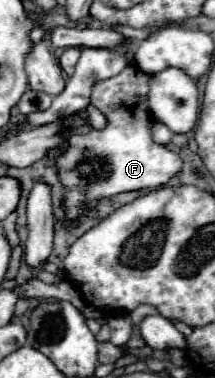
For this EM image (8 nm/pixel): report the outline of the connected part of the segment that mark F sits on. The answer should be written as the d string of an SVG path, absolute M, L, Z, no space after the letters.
M127 66L121 74L93 86L91 104L107 116L109 124L105 130L71 134L67 138L67 152L57 158L57 168L65 190L65 224L77 220L77 216L97 198L131 190L155 190L165 186L181 170L179 154L155 144L151 138L149 124L153 118L145 104L147 80L149 76L137 66Z

